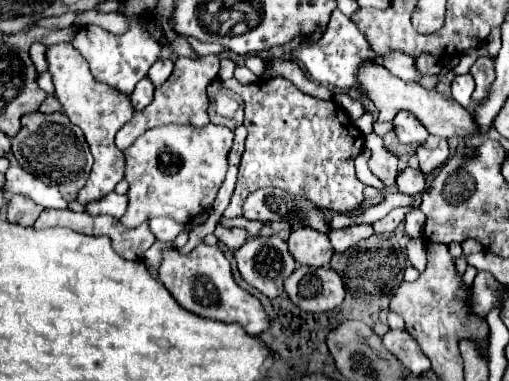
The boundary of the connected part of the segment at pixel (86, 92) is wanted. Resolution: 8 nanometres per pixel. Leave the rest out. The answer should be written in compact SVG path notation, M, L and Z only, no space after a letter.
M60 42L60 44L48 46L46 60L48 60L48 72L52 74L52 80L54 80L56 98L60 100L60 104L62 104L66 116L72 120L72 124L76 124L84 132L84 136L90 144L92 156L94 156L94 166L92 166L90 178L88 178L86 186L78 192L78 200L80 200L80 204L100 200L108 192L112 192L120 180L124 180L126 160L124 160L124 152L116 148L114 136L132 118L134 108L132 108L128 96L120 96L118 92L112 92L112 88L108 88L106 84L92 80L92 74L88 72L88 62L80 56L80 52L70 42Z

